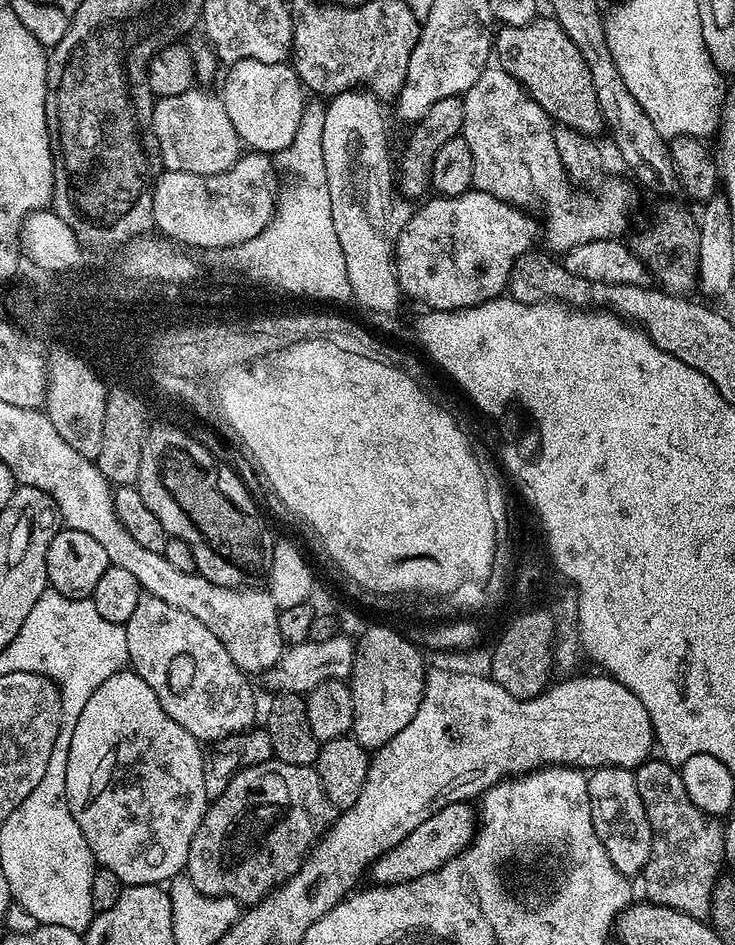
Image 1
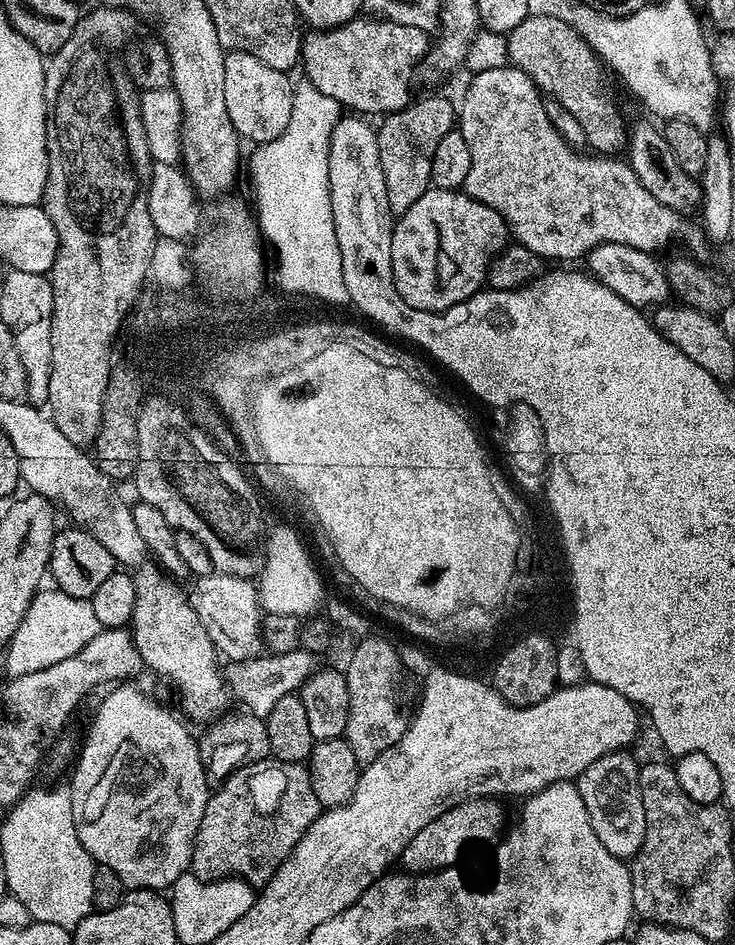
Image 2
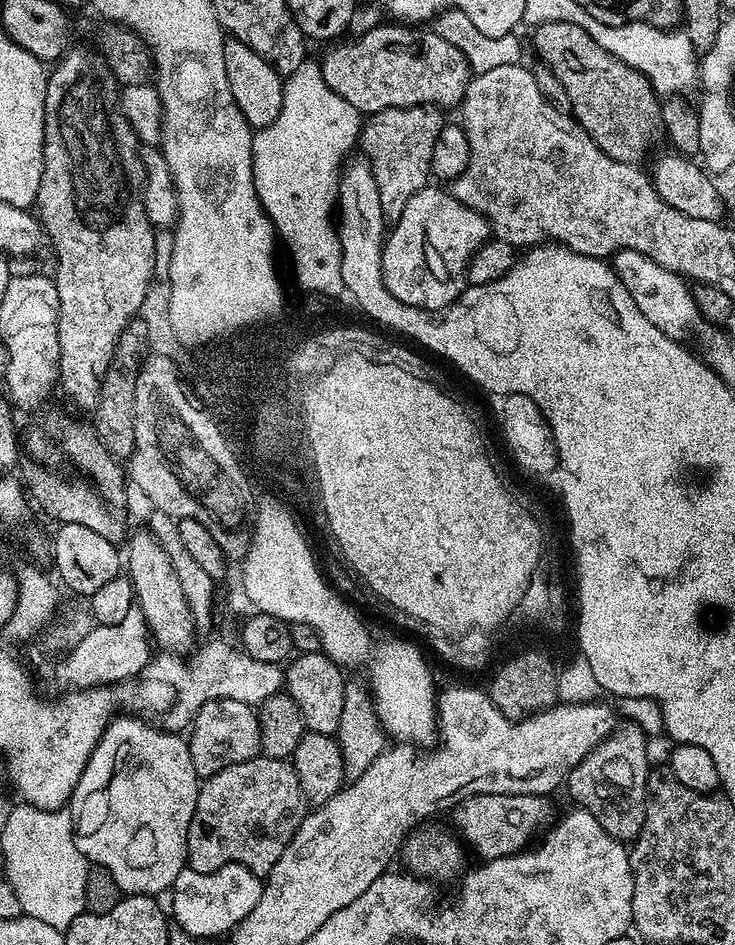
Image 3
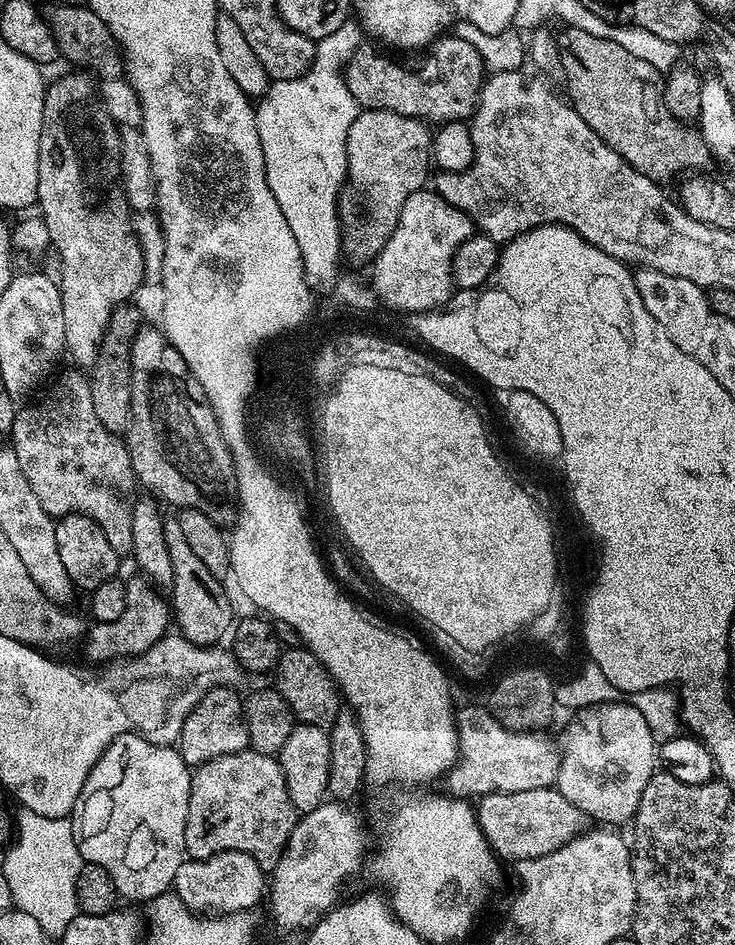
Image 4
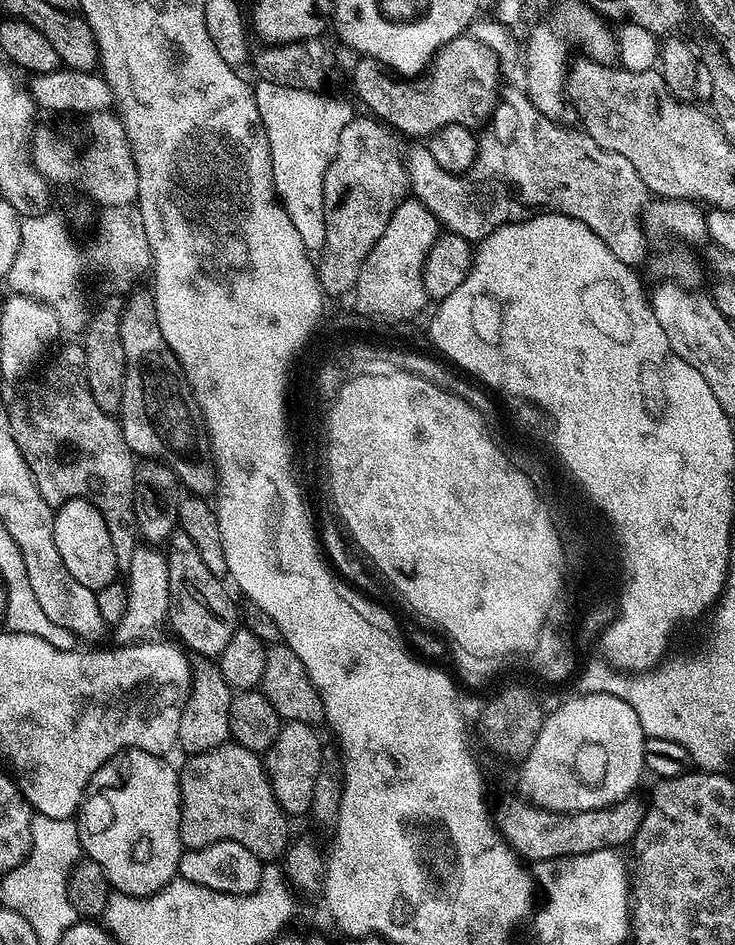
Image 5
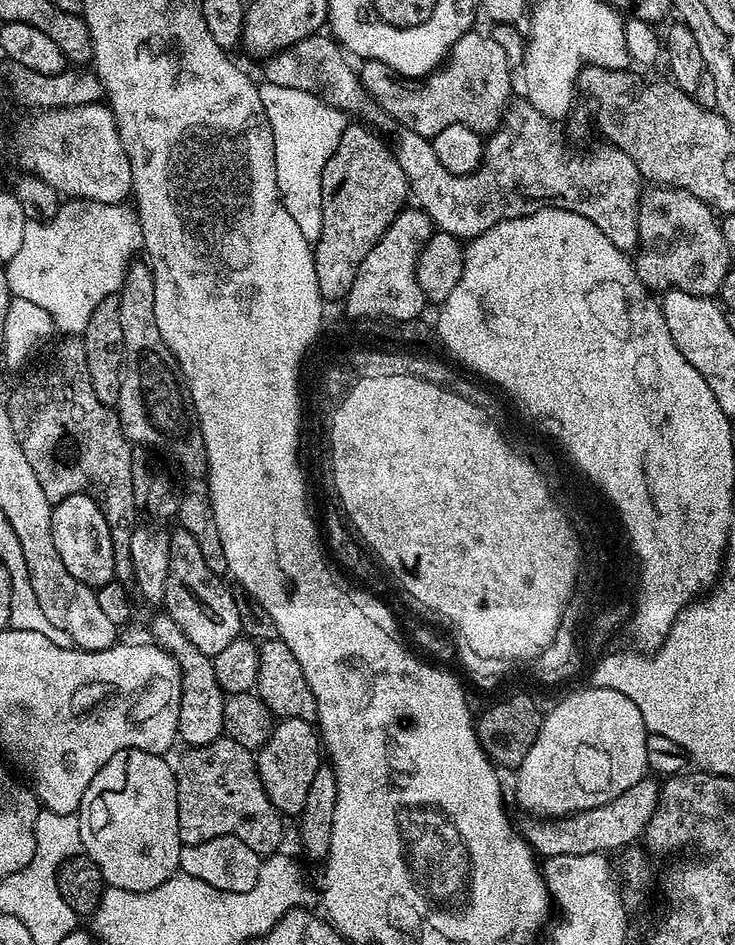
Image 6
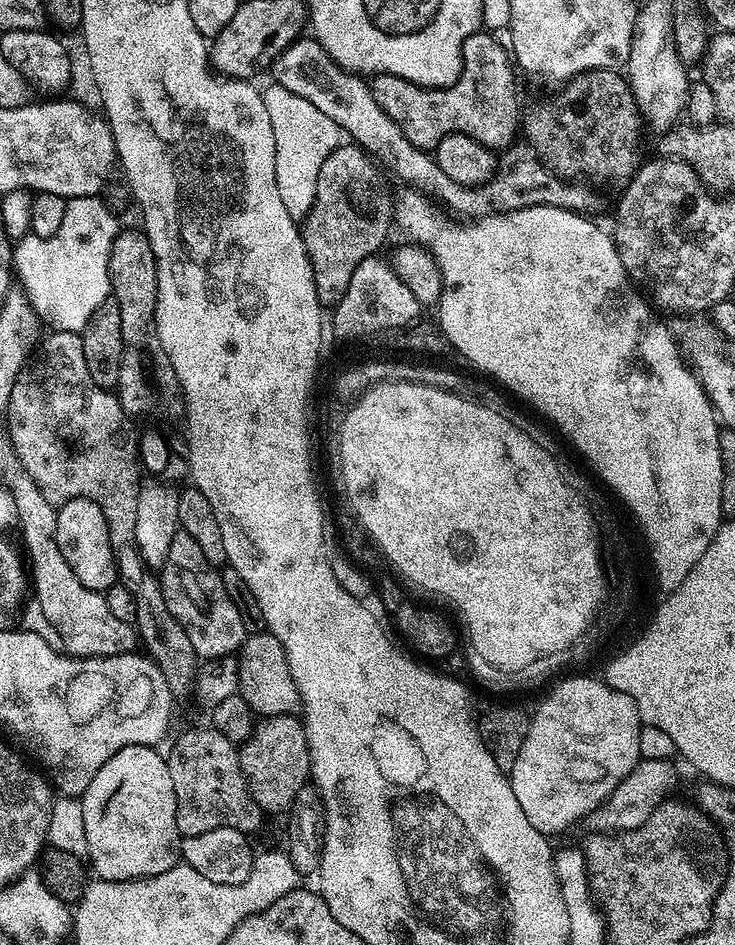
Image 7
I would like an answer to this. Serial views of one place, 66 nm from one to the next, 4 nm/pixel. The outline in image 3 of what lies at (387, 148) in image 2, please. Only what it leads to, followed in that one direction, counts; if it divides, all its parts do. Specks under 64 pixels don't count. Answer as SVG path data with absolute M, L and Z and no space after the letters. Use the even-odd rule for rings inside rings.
M419 104L413 108L387 108L381 112L371 113L363 121L358 137L358 148L361 148L363 159L367 160L378 186L378 195L381 199L385 221L394 222L406 210L406 202L418 194L418 190L429 187L432 176L432 155L434 154L434 142L438 134L443 130L446 117L435 104Z

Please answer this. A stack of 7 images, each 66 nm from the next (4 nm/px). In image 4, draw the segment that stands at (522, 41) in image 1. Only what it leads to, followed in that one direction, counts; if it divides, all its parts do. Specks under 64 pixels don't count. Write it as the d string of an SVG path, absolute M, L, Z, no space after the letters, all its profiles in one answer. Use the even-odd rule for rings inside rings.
M565 27L564 33L556 36L557 50L561 56L562 84L568 87L567 99L572 109L579 114L582 122L602 138L610 150L614 150L638 174L657 182L675 181L685 174L696 174L704 170L714 157L709 152L706 142L695 127L683 120L676 120L664 105L664 85L662 76L648 61L639 60L634 54L628 53L619 42L605 36L595 36L586 30Z

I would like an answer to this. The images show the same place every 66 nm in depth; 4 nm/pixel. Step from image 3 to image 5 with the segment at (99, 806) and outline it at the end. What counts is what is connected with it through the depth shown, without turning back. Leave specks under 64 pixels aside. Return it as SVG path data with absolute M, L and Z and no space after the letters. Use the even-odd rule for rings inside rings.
M125 748L114 758L107 760L94 774L92 781L88 783L88 789L84 792L84 800L80 803L80 811L76 820L76 829L83 855L101 866L108 879L109 885L115 891L127 896L149 896L158 890L162 890L171 880L177 879L180 870L180 773L174 767L167 764L164 756L155 756L149 752L143 752L137 748Z

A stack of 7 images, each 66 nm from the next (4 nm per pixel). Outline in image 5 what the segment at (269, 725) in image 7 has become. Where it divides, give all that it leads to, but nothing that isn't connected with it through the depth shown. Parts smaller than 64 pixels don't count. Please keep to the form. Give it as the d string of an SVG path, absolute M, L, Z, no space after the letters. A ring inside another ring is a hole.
M288 722L281 727L276 741L269 746L266 753L268 777L272 782L278 802L284 813L290 818L308 816L312 810L314 786L318 782L320 769L326 763L324 748L320 745L320 736L315 727L302 722Z

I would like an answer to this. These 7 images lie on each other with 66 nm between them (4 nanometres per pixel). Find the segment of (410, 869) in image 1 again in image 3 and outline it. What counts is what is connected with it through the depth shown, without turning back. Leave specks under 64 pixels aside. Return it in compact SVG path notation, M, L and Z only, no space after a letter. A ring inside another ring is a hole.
M478 794L456 805L456 828L459 839L469 849L473 848L481 861L497 860L515 852L523 852L529 847L532 835L553 823L552 804L548 796L530 794ZM540 828L540 829L539 829ZM460 831L460 832L459 832ZM537 831L537 832L536 832ZM536 832L536 833L535 833ZM468 844L469 845L468 845Z

